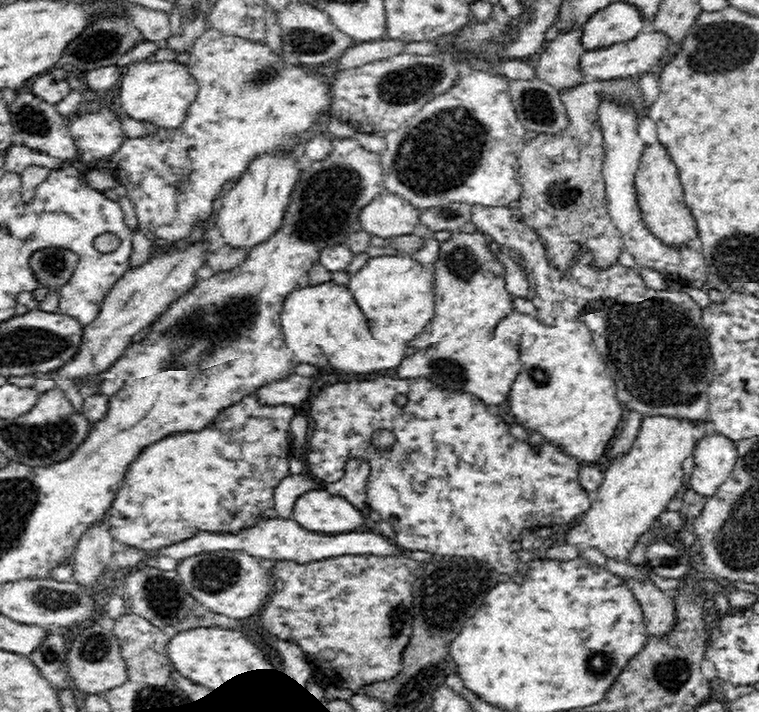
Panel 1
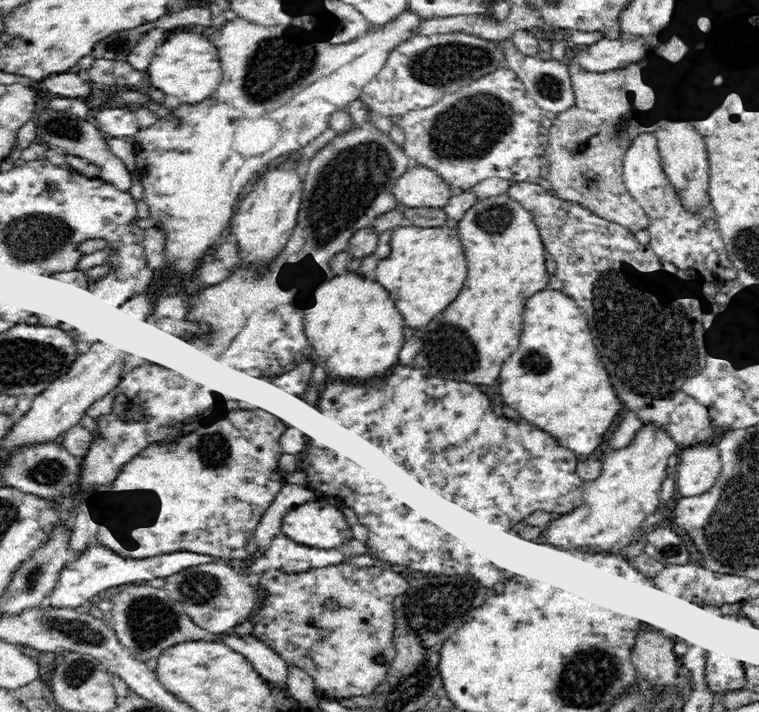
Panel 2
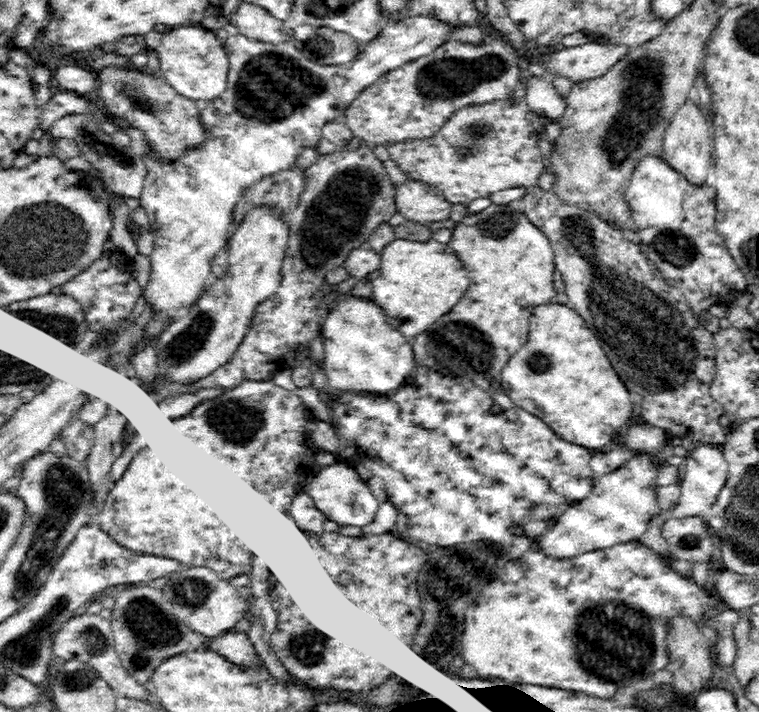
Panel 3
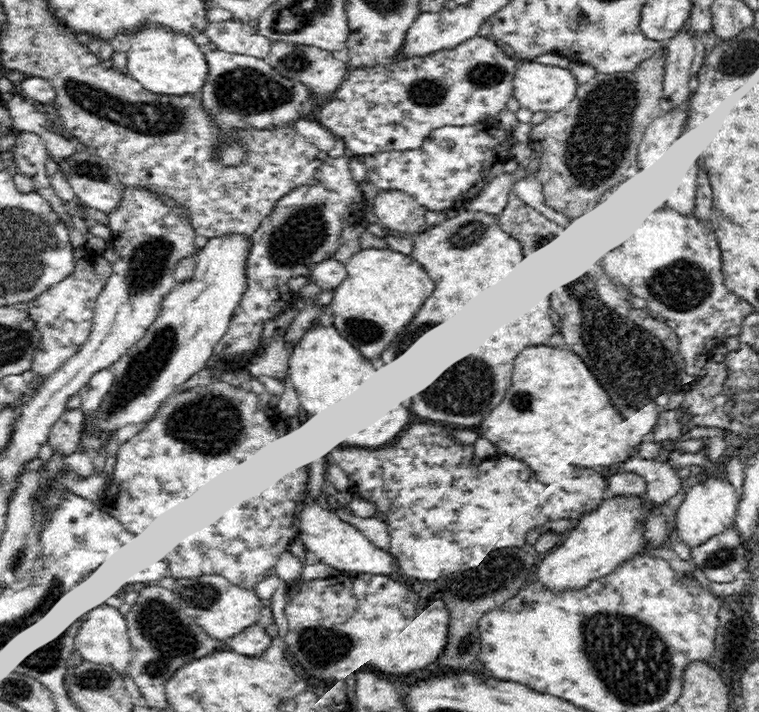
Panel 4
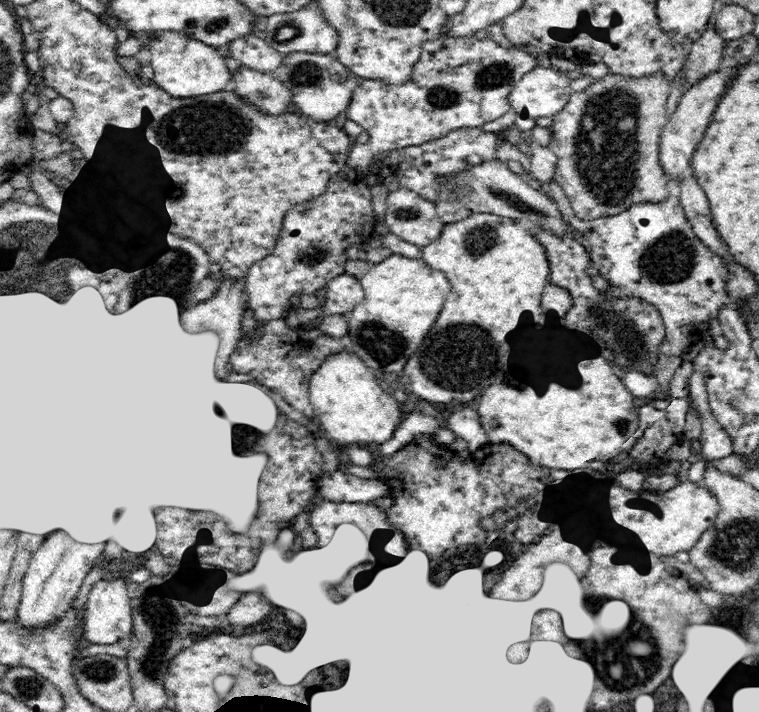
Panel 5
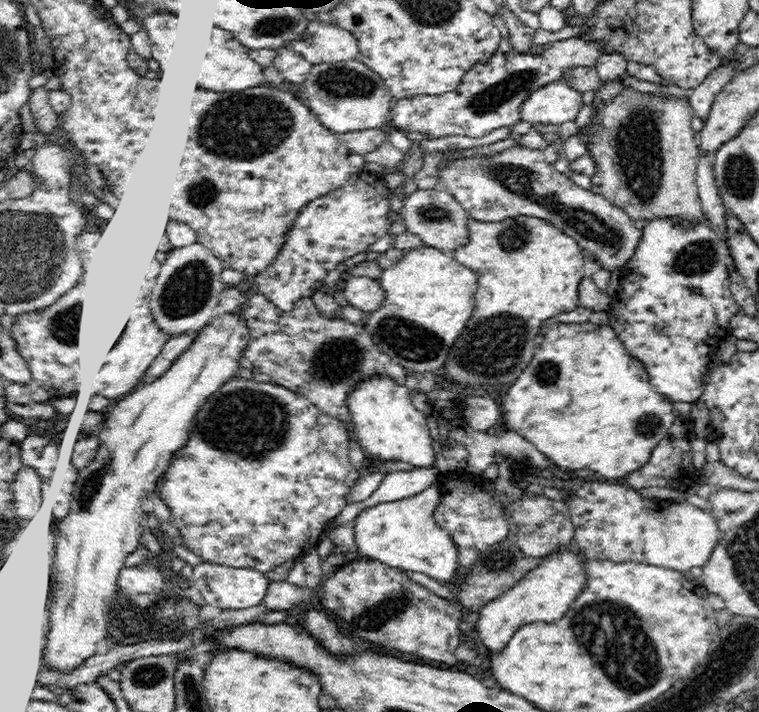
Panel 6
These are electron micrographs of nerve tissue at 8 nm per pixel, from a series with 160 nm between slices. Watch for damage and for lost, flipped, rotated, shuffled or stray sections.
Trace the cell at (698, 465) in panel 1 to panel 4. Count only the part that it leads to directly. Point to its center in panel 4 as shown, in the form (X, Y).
(708, 509)

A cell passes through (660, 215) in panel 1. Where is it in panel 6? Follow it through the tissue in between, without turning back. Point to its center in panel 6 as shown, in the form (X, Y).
(745, 94)

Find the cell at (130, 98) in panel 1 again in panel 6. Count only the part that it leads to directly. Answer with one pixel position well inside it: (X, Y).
(217, 63)

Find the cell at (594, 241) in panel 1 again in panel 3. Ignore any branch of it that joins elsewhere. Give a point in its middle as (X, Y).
(613, 121)

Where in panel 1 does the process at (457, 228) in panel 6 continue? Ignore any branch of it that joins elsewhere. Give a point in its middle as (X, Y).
(388, 215)

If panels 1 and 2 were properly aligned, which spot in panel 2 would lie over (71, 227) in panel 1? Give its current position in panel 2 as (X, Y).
(92, 213)

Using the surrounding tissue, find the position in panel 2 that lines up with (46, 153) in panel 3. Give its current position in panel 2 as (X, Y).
(38, 160)

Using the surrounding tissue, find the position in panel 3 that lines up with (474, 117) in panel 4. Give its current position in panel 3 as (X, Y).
(492, 108)

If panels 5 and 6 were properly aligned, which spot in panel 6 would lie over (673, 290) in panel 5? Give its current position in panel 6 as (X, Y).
(702, 290)

